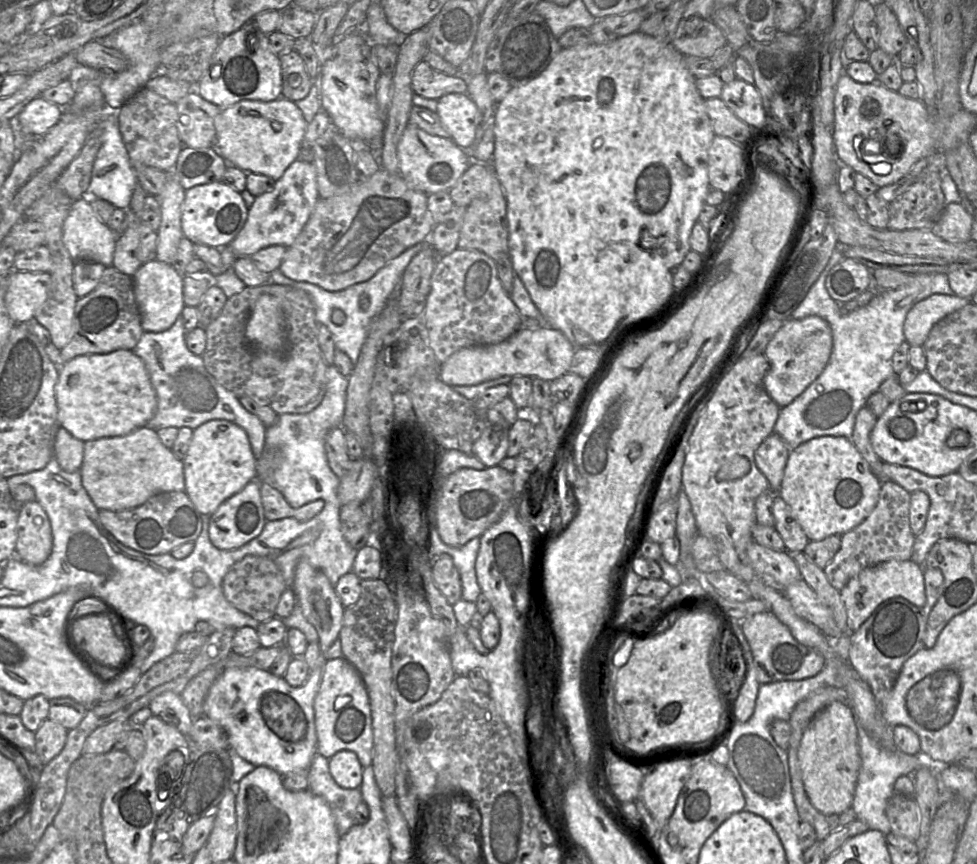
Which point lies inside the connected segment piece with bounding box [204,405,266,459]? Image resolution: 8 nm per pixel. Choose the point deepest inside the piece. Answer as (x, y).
(255, 429)

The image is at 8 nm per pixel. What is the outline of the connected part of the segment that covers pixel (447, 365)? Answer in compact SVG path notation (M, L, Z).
M548 324L538 330L521 328L500 343L470 346L456 351L440 365L440 379L451 387L477 385L506 375L552 381L569 371L575 351L567 337Z

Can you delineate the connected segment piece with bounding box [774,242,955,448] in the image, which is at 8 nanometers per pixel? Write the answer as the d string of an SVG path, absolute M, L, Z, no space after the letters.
M838 242L838 249L833 252L825 269L791 314L791 318L796 320L808 316L824 319L832 331L833 347L822 373L789 405L780 408L774 433L790 448L819 436L851 439L858 411L866 406L868 398L879 390L883 381L897 378L898 374L892 367L892 357L905 341L904 322L910 309L933 294L955 295L947 274L919 273L912 275L910 281L896 289L881 289L866 306L848 312L831 298L825 286L829 271L842 258Z

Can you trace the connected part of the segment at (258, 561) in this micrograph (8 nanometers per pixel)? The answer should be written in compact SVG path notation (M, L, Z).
M248 555L233 564L222 582L226 600L236 609L260 623L275 617L279 599L287 587L280 570L272 560L252 555Z

